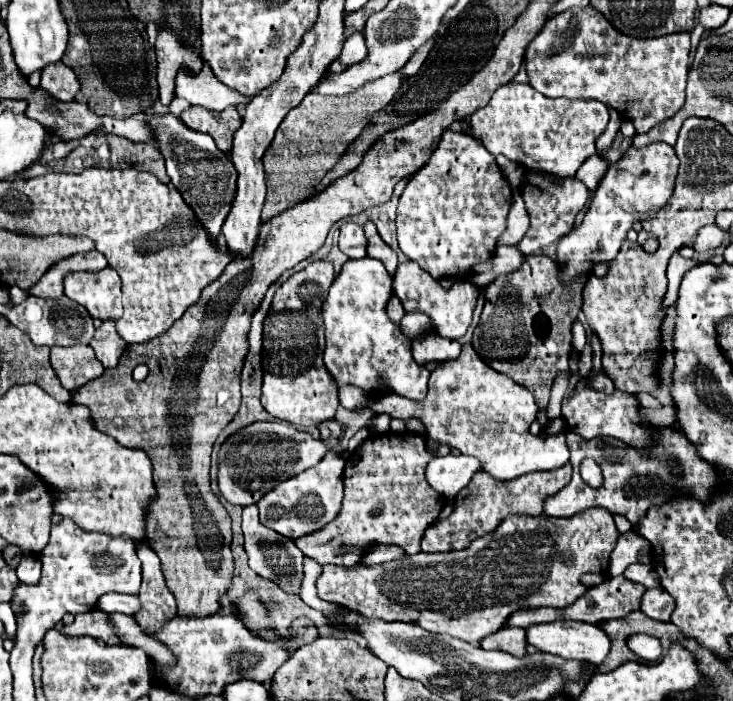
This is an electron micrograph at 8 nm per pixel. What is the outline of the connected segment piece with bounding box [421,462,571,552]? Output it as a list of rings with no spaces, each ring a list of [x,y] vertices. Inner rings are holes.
[[[571,464],[561,466],[559,470],[547,470],[539,474],[523,474],[515,480],[499,482],[491,478],[487,472],[475,474],[471,478],[469,486],[463,488],[455,496],[455,508],[445,520],[437,520],[433,526],[425,530],[421,548],[423,552],[449,552],[449,550],[463,550],[467,548],[475,538],[481,538],[495,530],[495,526],[507,516],[507,514],[517,514],[525,512],[531,516],[537,516],[543,512],[543,500],[557,490],[561,490],[567,482],[571,480]]]

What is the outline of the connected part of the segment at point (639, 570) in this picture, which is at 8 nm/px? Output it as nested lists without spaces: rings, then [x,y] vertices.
[[[631,564],[625,572],[625,578],[629,578],[631,582],[643,584],[645,588],[659,588],[659,574],[655,574],[655,568],[651,564]]]

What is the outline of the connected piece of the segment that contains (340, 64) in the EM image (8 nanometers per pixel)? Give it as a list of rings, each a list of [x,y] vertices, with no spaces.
[[[353,32],[345,44],[343,44],[343,52],[339,54],[339,58],[335,58],[331,62],[331,66],[327,68],[327,74],[341,74],[343,70],[347,70],[347,66],[353,66],[357,62],[361,62],[367,56],[367,48],[365,48],[365,38],[361,32]]]

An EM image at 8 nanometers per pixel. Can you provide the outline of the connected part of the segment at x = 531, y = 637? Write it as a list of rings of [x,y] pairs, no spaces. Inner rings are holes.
[[[561,620],[561,622],[551,622],[551,624],[535,624],[527,628],[527,642],[535,646],[537,650],[551,652],[563,658],[577,658],[577,660],[587,660],[591,664],[603,662],[603,658],[611,650],[611,640],[607,634],[603,634],[603,628],[597,624],[589,622],[575,622],[575,620]]]

